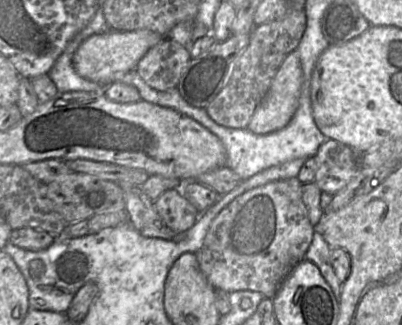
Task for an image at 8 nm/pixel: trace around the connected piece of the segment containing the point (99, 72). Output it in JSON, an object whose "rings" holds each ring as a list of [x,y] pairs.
{"rings":[[[148,29],[134,31],[109,30],[105,33],[94,34],[83,41],[73,56],[73,66],[83,78],[104,86],[122,81],[129,71],[136,69],[140,59],[150,48],[158,44],[163,36]]]}

